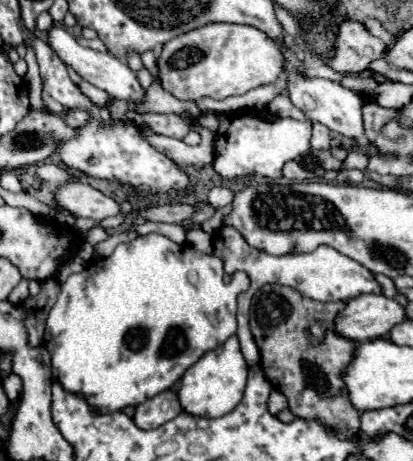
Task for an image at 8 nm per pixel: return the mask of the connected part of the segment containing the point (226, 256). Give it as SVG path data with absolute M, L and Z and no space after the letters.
M220 227L214 233L214 255L224 261L224 279L230 281L236 271L244 271L250 277L248 291L240 293L238 297L238 339L242 347L242 355L248 365L260 363L260 353L254 343L254 337L248 327L248 307L256 291L266 283L280 283L294 287L296 291L304 293L310 299L316 301L348 301L352 297L364 295L364 293L380 293L380 285L374 281L372 273L364 269L360 263L352 261L350 257L340 255L336 249L328 245L320 245L310 253L286 253L286 255L268 255L260 249L254 249L246 243L246 239L236 231L234 227Z

